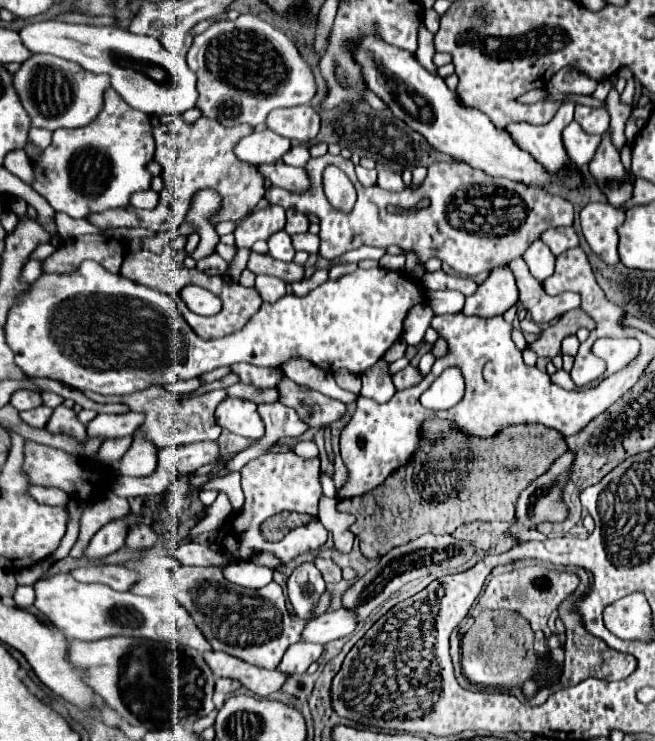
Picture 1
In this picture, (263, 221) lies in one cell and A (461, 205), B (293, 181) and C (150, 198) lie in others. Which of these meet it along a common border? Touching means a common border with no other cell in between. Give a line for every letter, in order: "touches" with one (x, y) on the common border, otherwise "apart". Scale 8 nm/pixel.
A: touches (279, 205)
B: apart
C: apart

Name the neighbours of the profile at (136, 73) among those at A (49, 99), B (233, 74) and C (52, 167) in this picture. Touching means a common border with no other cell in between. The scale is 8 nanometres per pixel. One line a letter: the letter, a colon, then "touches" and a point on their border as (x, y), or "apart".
A: touches (76, 64)
B: touches (196, 79)
C: touches (126, 102)

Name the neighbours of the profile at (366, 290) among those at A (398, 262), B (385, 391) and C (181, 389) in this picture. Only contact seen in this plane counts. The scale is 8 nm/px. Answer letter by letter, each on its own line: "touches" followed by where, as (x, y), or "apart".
A: touches (390, 269)
B: touches (371, 366)
C: touches (181, 380)

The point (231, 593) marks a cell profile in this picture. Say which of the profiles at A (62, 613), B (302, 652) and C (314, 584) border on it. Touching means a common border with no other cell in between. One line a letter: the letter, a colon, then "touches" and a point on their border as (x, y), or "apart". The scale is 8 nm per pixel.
A: touches (196, 624)
B: touches (285, 652)
C: touches (301, 617)

